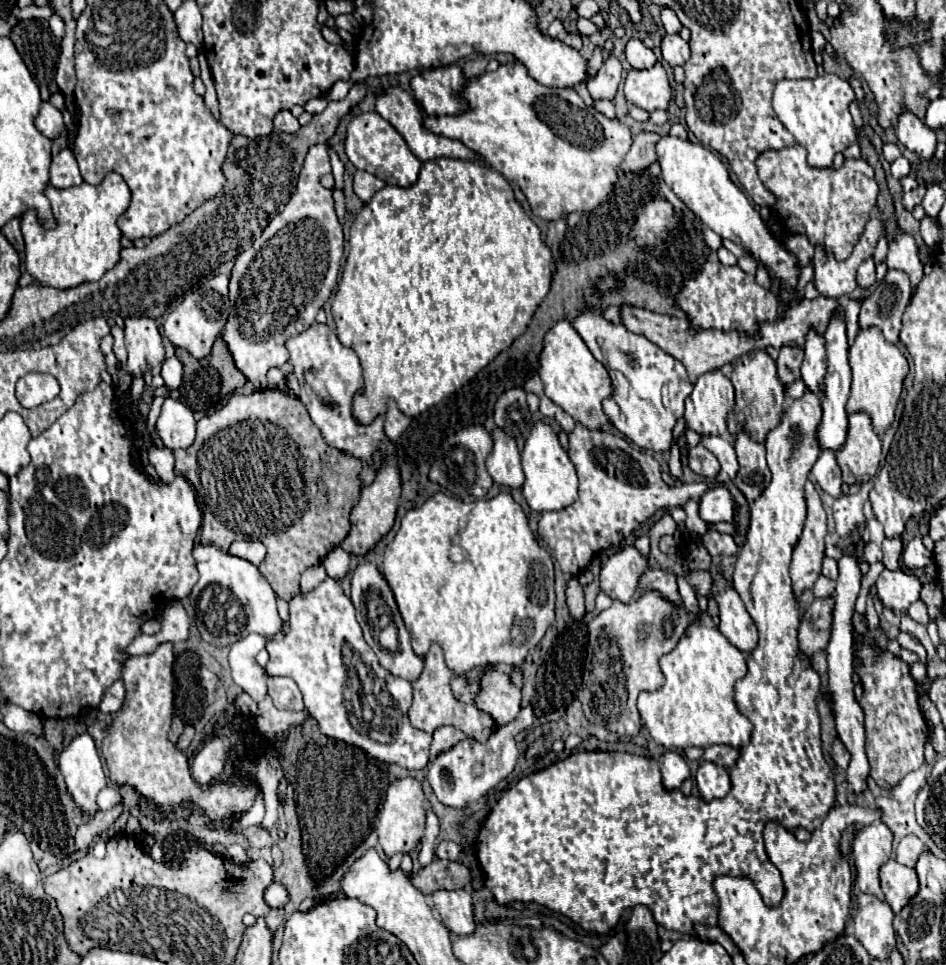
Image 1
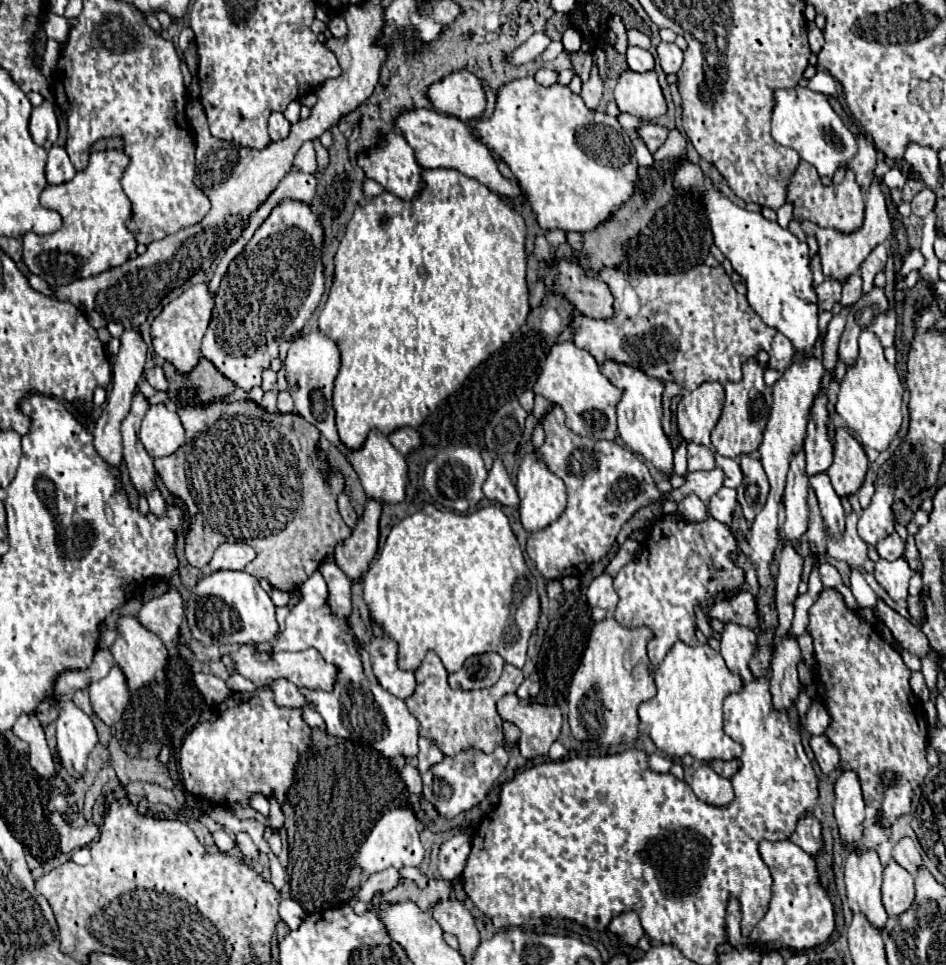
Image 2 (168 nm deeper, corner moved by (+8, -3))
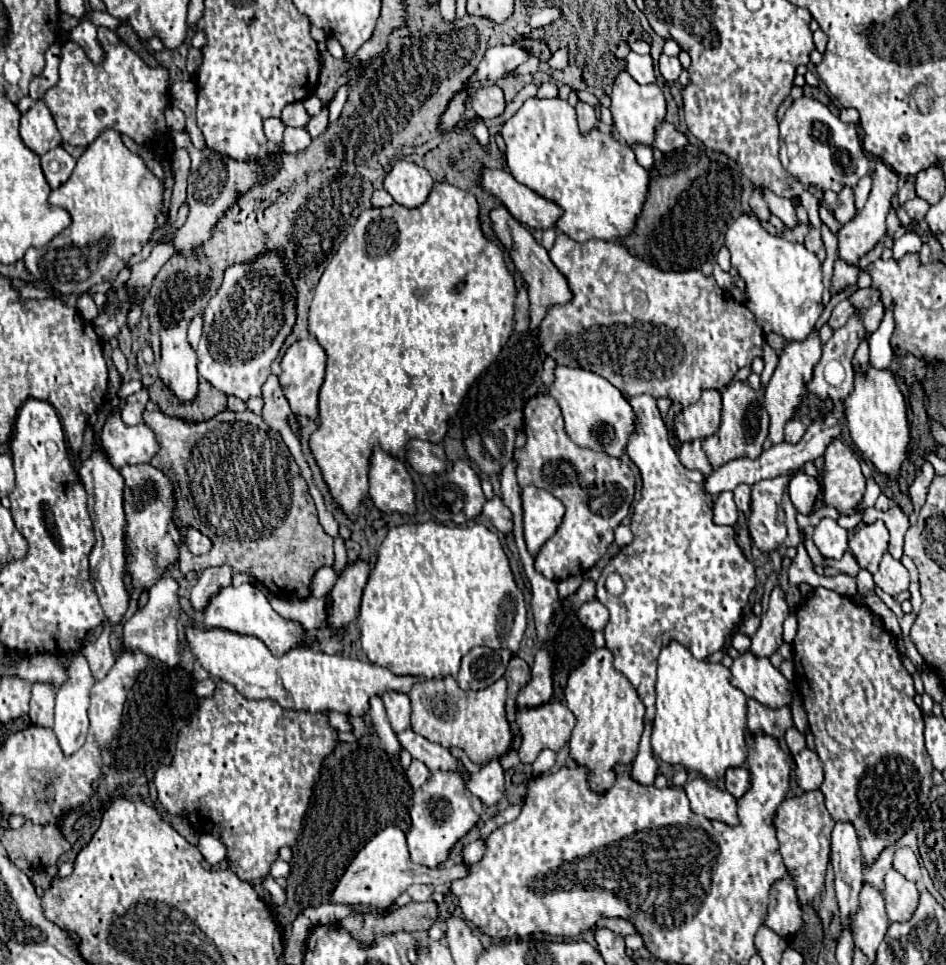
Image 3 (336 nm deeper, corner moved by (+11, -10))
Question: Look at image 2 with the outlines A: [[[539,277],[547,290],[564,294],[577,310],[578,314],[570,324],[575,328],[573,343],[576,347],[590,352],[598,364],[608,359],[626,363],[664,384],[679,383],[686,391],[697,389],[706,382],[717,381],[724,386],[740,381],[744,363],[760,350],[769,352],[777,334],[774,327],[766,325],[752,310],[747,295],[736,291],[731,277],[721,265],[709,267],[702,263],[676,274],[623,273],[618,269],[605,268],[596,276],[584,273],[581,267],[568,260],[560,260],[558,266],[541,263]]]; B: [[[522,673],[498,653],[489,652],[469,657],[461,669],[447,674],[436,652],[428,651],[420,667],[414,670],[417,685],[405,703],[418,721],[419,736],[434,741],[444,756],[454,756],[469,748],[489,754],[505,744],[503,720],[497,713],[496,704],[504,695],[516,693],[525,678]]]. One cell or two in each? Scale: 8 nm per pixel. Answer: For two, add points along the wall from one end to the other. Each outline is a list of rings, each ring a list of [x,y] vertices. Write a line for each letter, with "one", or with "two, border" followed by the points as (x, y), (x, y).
A: two, border (596, 276), (607, 284), (611, 292), (613, 315), (609, 319), (594, 319), (578, 313)
B: two, border (505, 662), (496, 682), (479, 689), (463, 690), (452, 688), (447, 683), (447, 674)

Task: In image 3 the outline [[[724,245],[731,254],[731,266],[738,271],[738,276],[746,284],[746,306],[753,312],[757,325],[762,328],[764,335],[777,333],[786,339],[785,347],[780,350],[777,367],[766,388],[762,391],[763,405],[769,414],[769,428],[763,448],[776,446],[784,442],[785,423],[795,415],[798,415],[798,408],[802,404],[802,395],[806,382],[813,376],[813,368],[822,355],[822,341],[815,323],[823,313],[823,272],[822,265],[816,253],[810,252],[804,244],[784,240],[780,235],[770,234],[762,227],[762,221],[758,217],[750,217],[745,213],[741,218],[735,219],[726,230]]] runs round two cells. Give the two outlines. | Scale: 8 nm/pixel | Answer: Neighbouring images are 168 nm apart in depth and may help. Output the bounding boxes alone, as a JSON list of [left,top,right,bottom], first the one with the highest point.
[[724,213,824,341],[761,327,822,450]]

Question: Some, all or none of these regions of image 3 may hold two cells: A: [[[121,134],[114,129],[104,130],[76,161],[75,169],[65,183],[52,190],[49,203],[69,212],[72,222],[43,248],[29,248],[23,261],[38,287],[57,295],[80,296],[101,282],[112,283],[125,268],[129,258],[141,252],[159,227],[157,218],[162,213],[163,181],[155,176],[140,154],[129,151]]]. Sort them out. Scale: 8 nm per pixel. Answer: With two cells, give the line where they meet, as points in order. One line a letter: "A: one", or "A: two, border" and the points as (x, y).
A: one

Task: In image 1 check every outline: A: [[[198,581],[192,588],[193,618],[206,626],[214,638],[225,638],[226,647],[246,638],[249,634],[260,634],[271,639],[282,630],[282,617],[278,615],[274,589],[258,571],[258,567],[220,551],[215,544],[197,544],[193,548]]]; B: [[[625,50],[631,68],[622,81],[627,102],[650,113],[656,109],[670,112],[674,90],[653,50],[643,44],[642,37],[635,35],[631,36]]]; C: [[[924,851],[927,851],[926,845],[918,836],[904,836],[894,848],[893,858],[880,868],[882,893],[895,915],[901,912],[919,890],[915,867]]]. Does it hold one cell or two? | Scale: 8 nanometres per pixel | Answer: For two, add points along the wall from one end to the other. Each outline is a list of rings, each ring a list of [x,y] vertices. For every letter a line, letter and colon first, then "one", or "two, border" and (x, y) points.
A: one
B: two, border (658, 62), (644, 69), (631, 69)
C: two, border (893, 857), (900, 863), (914, 869)

